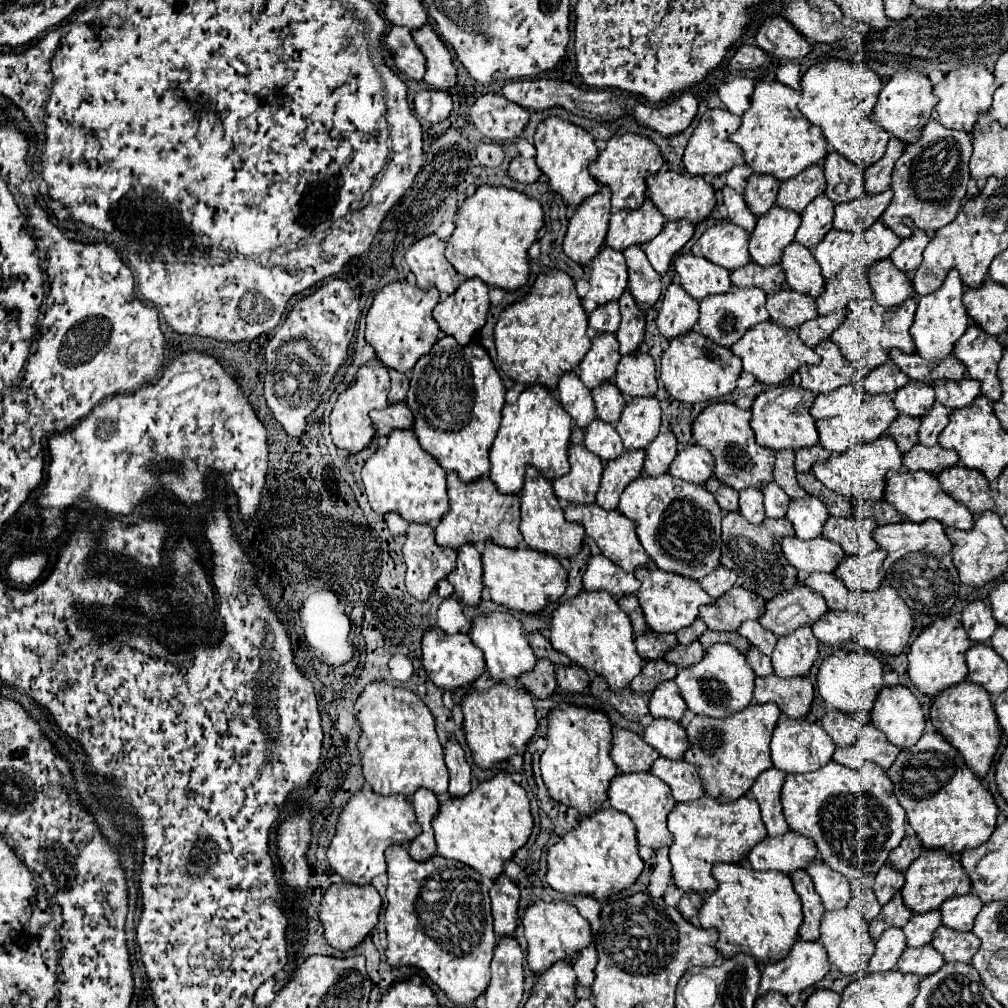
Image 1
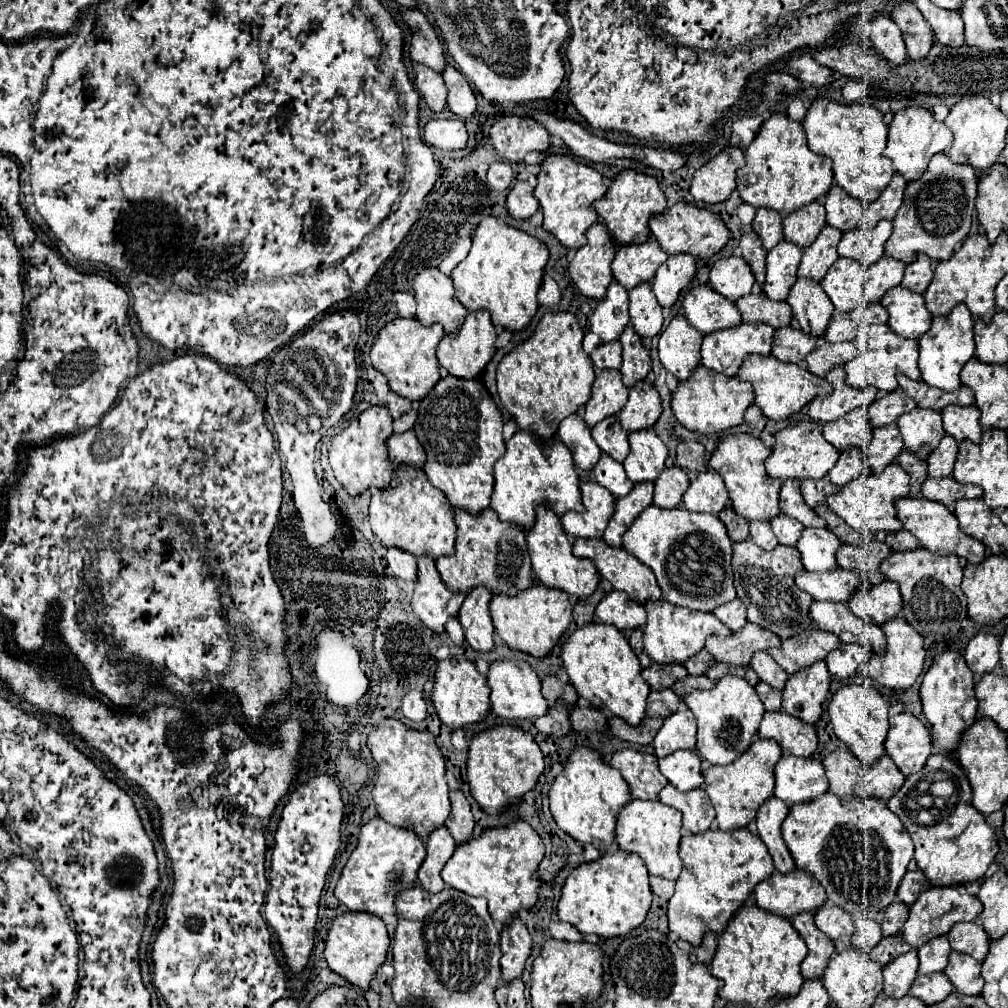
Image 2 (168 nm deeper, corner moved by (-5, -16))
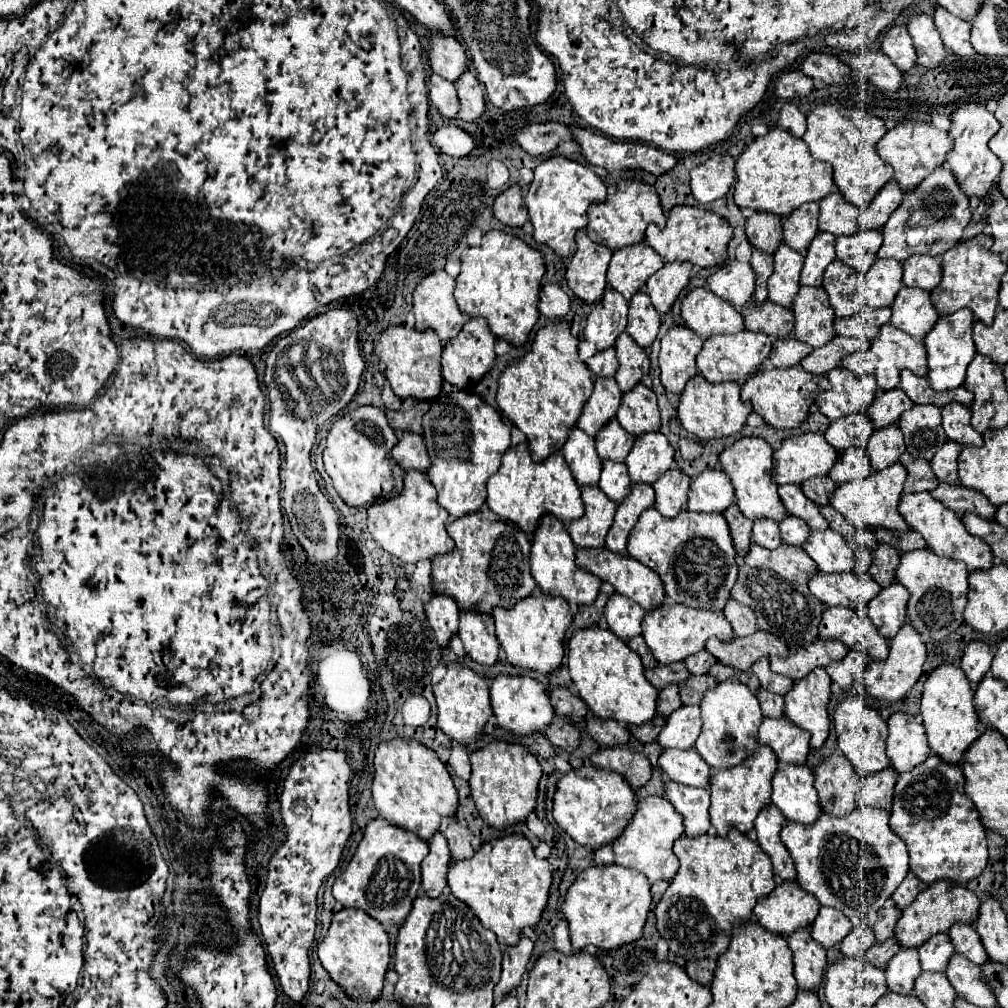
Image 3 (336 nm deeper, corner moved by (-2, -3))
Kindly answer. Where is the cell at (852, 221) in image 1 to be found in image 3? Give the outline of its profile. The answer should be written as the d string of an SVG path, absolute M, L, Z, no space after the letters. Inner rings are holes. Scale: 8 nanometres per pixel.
M858 231L856 235L842 235L836 239L836 257L850 265L858 275L866 275L876 261L882 243L882 231Z

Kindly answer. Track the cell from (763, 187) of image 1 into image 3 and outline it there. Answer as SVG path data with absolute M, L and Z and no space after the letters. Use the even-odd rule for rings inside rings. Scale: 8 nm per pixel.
M752 213L746 221L746 237L752 247L774 255L782 241L782 219L768 213Z

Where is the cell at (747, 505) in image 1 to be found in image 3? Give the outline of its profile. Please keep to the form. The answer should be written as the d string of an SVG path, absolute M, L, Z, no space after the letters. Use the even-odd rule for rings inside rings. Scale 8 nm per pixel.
M758 519L758 521L754 521L752 543L760 545L764 549L776 549L776 547L780 547L782 539L780 539L778 523L774 523L772 519Z

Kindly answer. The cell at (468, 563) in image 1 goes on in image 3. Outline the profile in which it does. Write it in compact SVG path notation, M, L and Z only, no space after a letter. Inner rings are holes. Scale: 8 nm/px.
M460 613L460 639L472 661L494 665L498 661L498 639L494 635L494 619L490 615Z

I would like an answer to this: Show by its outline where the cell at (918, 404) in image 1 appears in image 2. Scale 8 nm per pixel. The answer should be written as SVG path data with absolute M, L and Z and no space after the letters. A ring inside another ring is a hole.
M913 408L897 420L897 426L905 446L921 460L927 460L927 456L937 448L941 436L945 434L941 426L941 414L931 408Z

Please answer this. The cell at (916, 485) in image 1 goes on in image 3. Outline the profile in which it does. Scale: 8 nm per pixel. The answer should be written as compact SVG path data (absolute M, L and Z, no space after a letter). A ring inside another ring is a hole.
M912 493L912 495L904 495L900 505L898 505L898 511L900 515L906 519L906 523L918 531L924 541L928 543L928 547L936 553L936 555L942 555L942 557L950 557L954 561L964 561L968 571L986 571L994 565L994 557L992 557L992 551L988 547L988 543L984 543L980 537L974 537L966 531L964 523L960 521L960 517L946 509L940 501L932 499L930 493Z

